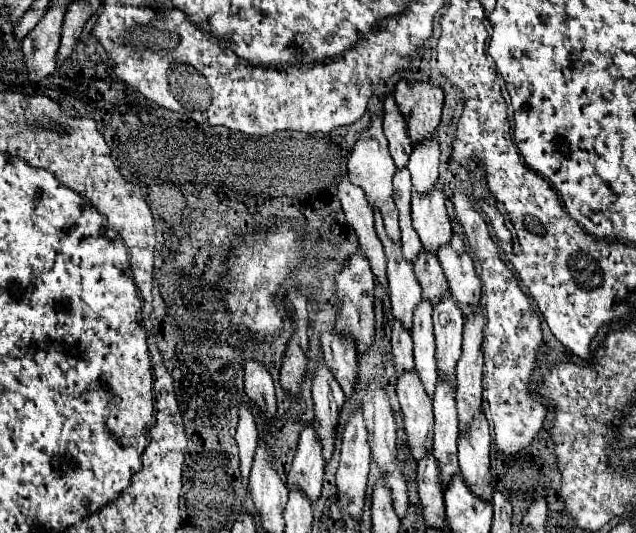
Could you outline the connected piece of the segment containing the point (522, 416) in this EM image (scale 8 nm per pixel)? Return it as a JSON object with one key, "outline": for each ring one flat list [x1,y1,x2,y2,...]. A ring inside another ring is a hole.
{"outline":[[461,189,455,191,453,205,457,219,463,225,469,247,481,261,481,281,485,289,481,303,487,317,483,337,483,411,493,425,495,447,507,455,515,455,533,441,533,437,541,431,547,415,547,407,531,383,531,373,537,363,537,351,543,345,541,321,539,315,531,309,529,297,521,291,519,281,501,261,499,249,489,235,485,219,473,209,469,197]]}

